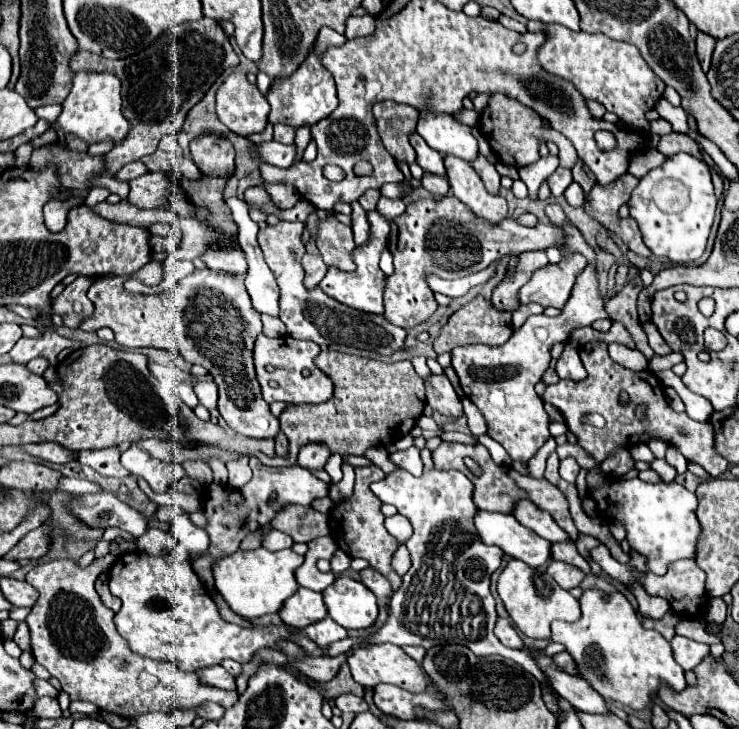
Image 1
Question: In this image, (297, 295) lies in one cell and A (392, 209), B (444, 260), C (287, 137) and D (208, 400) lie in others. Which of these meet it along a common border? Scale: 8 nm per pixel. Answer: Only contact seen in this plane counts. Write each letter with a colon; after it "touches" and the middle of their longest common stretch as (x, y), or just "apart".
A: apart
B: touches (392, 323)
C: apart
D: apart

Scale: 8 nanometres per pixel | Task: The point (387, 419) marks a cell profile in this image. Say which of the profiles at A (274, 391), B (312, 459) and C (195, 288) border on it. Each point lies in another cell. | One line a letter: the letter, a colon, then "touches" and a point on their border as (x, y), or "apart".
A: touches (326, 376)
B: touches (310, 443)
C: touches (279, 424)

